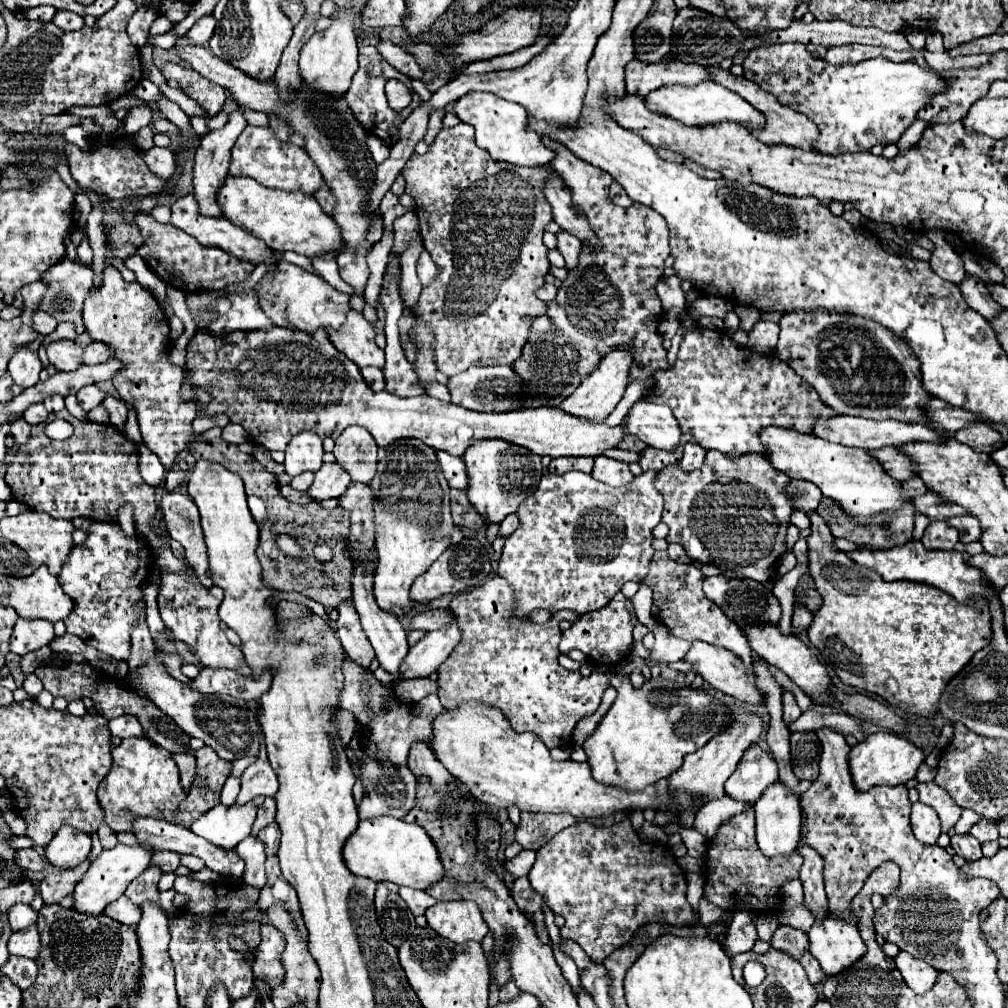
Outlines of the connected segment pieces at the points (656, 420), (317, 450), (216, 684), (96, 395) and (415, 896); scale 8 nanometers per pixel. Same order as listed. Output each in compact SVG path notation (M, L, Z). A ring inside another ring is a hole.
M636 401L622 423L628 433L642 439L646 445L656 449L674 449L680 443L680 427L676 417L672 417L672 409L668 405L650 403L650 401Z
M302 431L292 437L292 441L286 447L286 473L290 477L296 477L306 471L318 471L322 461L324 449L322 439L312 431Z
M202 669L202 673L190 683L200 693L226 693L236 699L256 701L270 689L272 671L264 671L260 677L246 677L232 669Z
M84 385L84 387L76 393L76 397L78 397L82 409L84 409L84 411L90 411L90 409L94 409L94 407L100 405L100 401L106 397L106 393L100 391L96 385Z
M400 887L400 897L406 901L408 909L414 913L414 915L422 915L430 905L436 903L434 897L430 897L426 891L420 891L420 889L410 889L410 887Z

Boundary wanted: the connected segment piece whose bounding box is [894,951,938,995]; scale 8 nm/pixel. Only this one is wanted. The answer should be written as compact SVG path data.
M900 951L894 957L894 961L896 961L896 967L900 969L904 981L908 983L908 987L918 995L926 993L938 977L938 971L932 969L926 961L920 961L920 959L904 953L904 951Z

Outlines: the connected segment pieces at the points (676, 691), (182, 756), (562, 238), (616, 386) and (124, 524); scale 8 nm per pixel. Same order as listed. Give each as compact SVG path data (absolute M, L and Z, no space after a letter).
M619 674L612 677L612 685L618 689L618 697L602 717L596 733L582 745L592 777L604 785L642 791L680 769L684 757L710 741L726 723L726 709L720 705L728 703L730 697L712 691L678 687L664 679L646 681L640 689L634 689Z
M176 753L174 763L180 769L180 785L188 793L188 789L192 787L194 775L196 775L196 761L194 761L194 757L190 753Z
M562 231L562 233L558 233L558 251L566 259L566 269L572 269L574 265L578 265L582 243L568 231Z
M630 347L612 349L598 361L596 369L578 385L578 389L560 403L560 409L564 409L570 415L576 415L576 417L586 417L586 419L596 419L596 421L606 419L614 411L614 407L618 405L618 401L622 399L622 395L626 391L630 365L632 365L632 349Z
M126 505L126 507L122 507L120 509L120 513L118 513L118 525L126 531L126 537L132 537L132 535L136 535L136 531L134 531L134 527L132 527L132 521L130 521L130 517L132 517L132 507L130 505Z

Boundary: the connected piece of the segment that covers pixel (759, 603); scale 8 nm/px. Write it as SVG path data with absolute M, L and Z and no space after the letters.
M714 575L714 577L706 577L704 579L704 595L714 601L724 615L730 621L736 621L736 625L746 631L750 625L778 625L780 615L782 615L782 607L780 601L772 595L772 589L768 589L764 585L764 589L758 587L756 581L752 579L726 579L724 575Z

